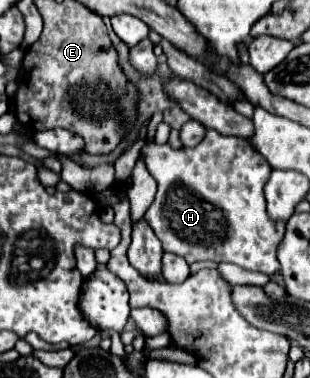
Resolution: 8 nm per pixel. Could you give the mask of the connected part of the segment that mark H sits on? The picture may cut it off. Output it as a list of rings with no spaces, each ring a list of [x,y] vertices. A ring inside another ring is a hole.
[[[208,130],[204,140],[196,148],[172,148],[170,144],[144,144],[142,160],[146,162],[148,172],[158,184],[158,194],[152,206],[146,210],[144,220],[154,230],[158,240],[162,242],[164,252],[172,252],[182,256],[188,264],[198,260],[214,260],[214,262],[232,262],[246,270],[256,270],[268,276],[280,272],[280,262],[276,258],[276,248],[284,236],[286,222],[270,220],[266,212],[264,184],[272,172],[270,164],[252,150],[244,138],[222,136],[216,130]]]

